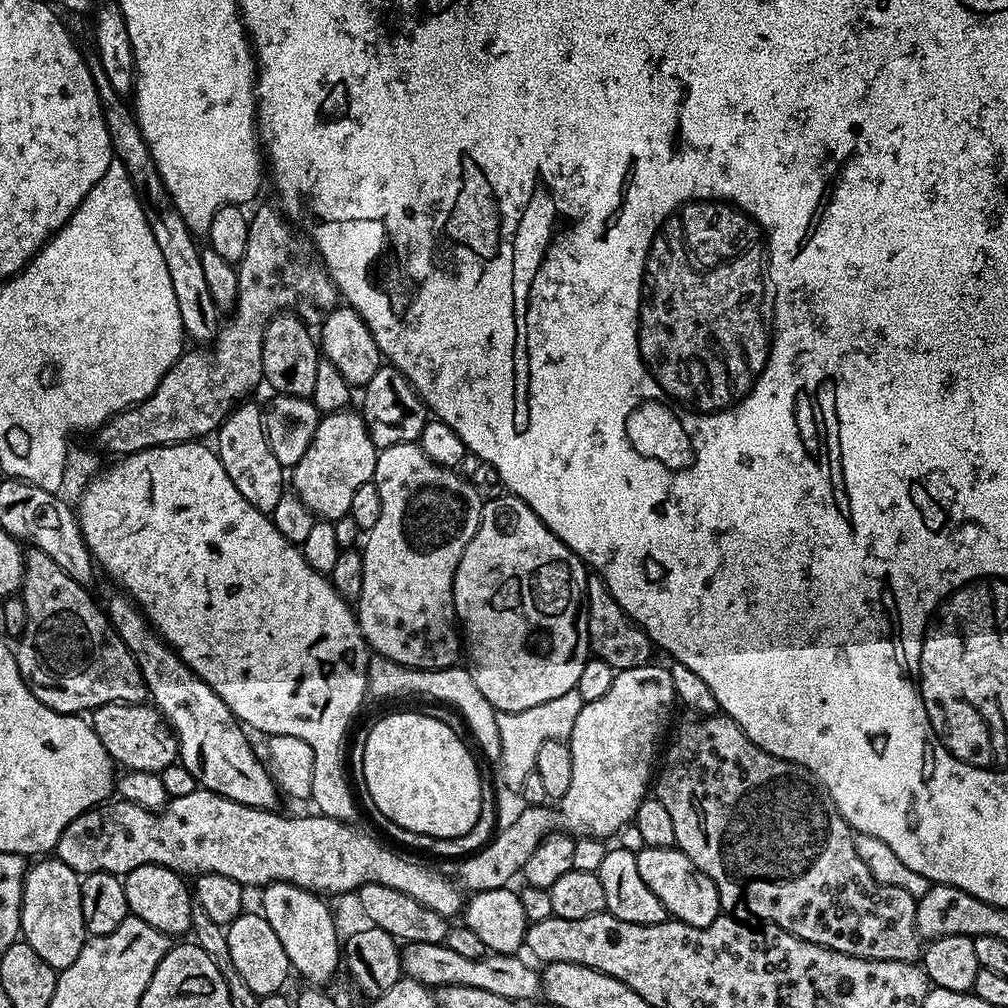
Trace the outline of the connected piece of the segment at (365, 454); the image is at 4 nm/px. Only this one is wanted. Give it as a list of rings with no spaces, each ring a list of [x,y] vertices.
[[[345,410],[321,415],[318,430],[306,454],[290,468],[290,488],[310,506],[312,513],[322,520],[335,522],[348,515],[350,502],[358,486],[373,483],[377,449],[368,433],[368,427],[359,411]]]

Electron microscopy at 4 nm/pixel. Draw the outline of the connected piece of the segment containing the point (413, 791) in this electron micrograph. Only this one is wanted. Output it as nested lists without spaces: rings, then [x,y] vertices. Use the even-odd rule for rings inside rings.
[[[392,712],[382,717],[373,728],[369,727],[367,734],[359,775],[364,777],[364,788],[373,806],[390,823],[397,824],[404,832],[445,840],[466,834],[466,830],[478,822],[482,810],[482,772],[476,769],[476,760],[464,745],[463,738],[446,721],[424,712]]]

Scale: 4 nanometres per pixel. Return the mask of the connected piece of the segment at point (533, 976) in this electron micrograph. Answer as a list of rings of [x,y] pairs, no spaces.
[[[418,942],[404,944],[399,953],[400,967],[403,975],[410,980],[427,984],[433,990],[449,988],[450,986],[475,986],[478,990],[490,990],[490,994],[502,994],[502,998],[510,998],[517,1002],[532,1000],[541,995],[541,973],[536,972],[519,955],[485,954],[478,958],[466,958],[445,942]]]

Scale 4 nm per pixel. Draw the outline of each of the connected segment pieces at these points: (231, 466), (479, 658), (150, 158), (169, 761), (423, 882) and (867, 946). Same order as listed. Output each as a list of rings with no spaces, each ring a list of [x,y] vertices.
[[[252,402],[237,404],[231,414],[224,419],[215,437],[215,440],[217,439],[215,447],[218,449],[226,474],[230,474],[230,482],[238,486],[238,494],[242,494],[242,498],[246,498],[250,506],[254,506],[260,512],[271,514],[278,498],[282,498],[286,491],[286,472],[278,458],[274,458],[268,445],[261,405],[248,403]]]
[[[503,494],[504,496],[496,496],[493,500],[490,498],[484,500],[484,509],[480,515],[480,525],[474,534],[474,538],[470,538],[470,546],[466,546],[466,554],[462,554],[462,562],[458,562],[458,570],[454,574],[454,586],[452,593],[454,594],[454,606],[456,607],[456,618],[459,627],[462,629],[462,640],[466,645],[466,661],[467,667],[470,669],[474,678],[474,686],[478,686],[478,690],[485,696],[486,702],[490,702],[490,706],[494,706],[497,712],[521,712],[522,710],[530,710],[530,706],[542,706],[542,702],[550,702],[550,698],[559,698],[561,694],[573,691],[578,682],[578,674],[582,674],[582,666],[586,666],[586,662],[590,659],[590,649],[588,646],[588,577],[589,569],[583,560],[580,560],[570,549],[557,538],[557,536],[544,525],[542,518],[538,518],[538,514],[534,514],[534,510],[530,510],[530,506],[526,506],[526,502],[522,502],[522,498],[511,494]]]
[[[95,54],[89,55],[87,62],[90,78],[94,78],[94,86],[98,90],[115,159],[120,160],[122,166],[126,166],[126,174],[134,186],[136,196],[140,199],[140,205],[144,207],[148,225],[158,242],[158,250],[162,250],[166,270],[170,270],[170,282],[174,282],[174,298],[178,298],[178,310],[182,314],[185,333],[191,339],[193,336],[196,340],[211,342],[216,338],[222,316],[216,311],[214,298],[210,298],[206,278],[202,275],[200,248],[192,241],[192,232],[184,221],[185,213],[173,204],[172,196],[166,190],[158,166],[154,162],[154,154],[150,154],[150,146],[146,146],[146,138],[142,138],[142,130],[138,126],[136,113],[130,107],[129,101],[117,94],[114,86],[110,86],[102,70],[102,62],[98,62]]]
[[[151,703],[104,704],[100,708],[92,709],[90,723],[102,746],[106,746],[112,761],[119,767],[121,764],[121,769],[160,774],[177,763],[180,747],[176,734],[164,719],[164,715]]]
[[[199,786],[194,790],[194,794],[171,797],[166,807],[160,811],[144,808],[134,801],[116,798],[111,802],[98,804],[74,818],[74,822],[70,822],[66,830],[62,830],[62,838],[58,838],[54,856],[55,859],[66,862],[66,866],[70,866],[70,870],[77,874],[109,872],[123,878],[138,866],[161,864],[188,878],[195,878],[201,872],[205,872],[226,874],[226,878],[234,878],[234,882],[245,886],[286,882],[305,888],[308,892],[323,894],[325,897],[340,896],[343,892],[355,893],[363,884],[381,884],[390,886],[390,890],[410,894],[410,898],[422,902],[422,906],[430,906],[434,914],[442,914],[445,918],[461,915],[466,900],[455,879],[447,880],[446,877],[439,876],[434,869],[391,852],[374,837],[359,832],[358,829],[352,828],[356,826],[343,820],[326,818],[319,814],[279,816],[278,813],[279,811],[266,808],[242,806],[230,798]]]
[[[699,714],[691,717],[693,720],[684,720],[676,728],[676,733],[672,736],[672,745],[665,747],[662,752],[662,759],[658,764],[658,771],[654,776],[654,796],[666,806],[666,811],[670,813],[670,818],[674,822],[675,847],[680,848],[710,882],[718,890],[721,909],[725,913],[735,913],[736,904],[744,900],[748,907],[748,912],[752,916],[757,916],[757,921],[765,924],[777,924],[782,930],[802,938],[806,942],[814,942],[823,948],[829,948],[842,954],[850,954],[858,958],[867,960],[906,960],[915,961],[922,952],[922,941],[916,932],[914,914],[916,913],[916,899],[906,890],[898,886],[880,887],[870,870],[862,863],[862,858],[854,851],[854,833],[852,827],[838,814],[834,802],[828,796],[828,791],[816,781],[815,776],[810,774],[802,766],[794,762],[786,762],[750,742],[746,734],[729,716],[717,714],[715,716],[702,716]]]

